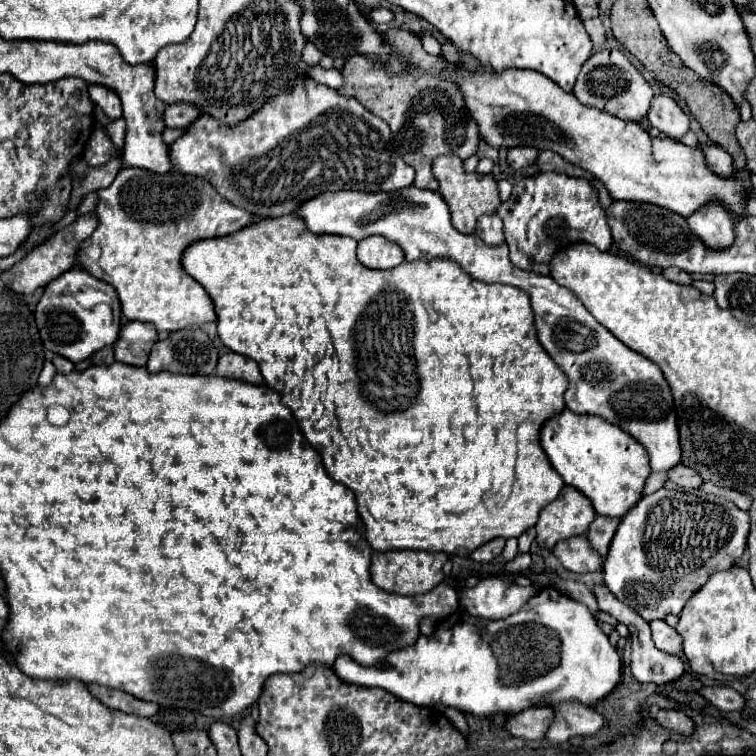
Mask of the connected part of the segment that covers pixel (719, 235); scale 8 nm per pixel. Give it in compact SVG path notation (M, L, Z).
M719 204L705 206L703 210L695 212L687 222L707 248L727 250L727 246L731 246L731 242L735 240L733 220L729 212Z

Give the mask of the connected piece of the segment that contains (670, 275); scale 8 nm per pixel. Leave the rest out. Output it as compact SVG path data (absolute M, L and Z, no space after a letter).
M665 268L663 270L663 276L675 284L691 284L691 274L689 272L683 272L679 268Z

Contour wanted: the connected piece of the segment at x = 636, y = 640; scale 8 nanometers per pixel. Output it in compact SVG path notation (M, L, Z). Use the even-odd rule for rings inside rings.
M597 584L595 588L595 596L597 596L597 602L599 602L599 610L603 612L609 612L611 616L615 616L619 622L623 622L627 628L629 628L629 634L631 634L631 642L633 642L633 652L631 652L631 672L633 676L639 680L639 682L655 682L655 684L669 684L673 680L677 680L683 672L685 672L685 664L679 656L673 656L673 654L665 654L661 650L657 650L657 646L653 644L653 638L651 638L651 628L649 628L649 622L645 622L635 610L631 610L629 606L621 604L605 586Z

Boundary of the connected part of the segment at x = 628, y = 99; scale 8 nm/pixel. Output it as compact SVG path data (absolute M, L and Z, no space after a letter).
M603 48L591 54L591 58L583 64L579 72L573 94L581 104L599 108L627 122L643 122L647 118L651 98L655 96L651 84L639 74L639 70L629 62L629 58L621 54L617 48Z

